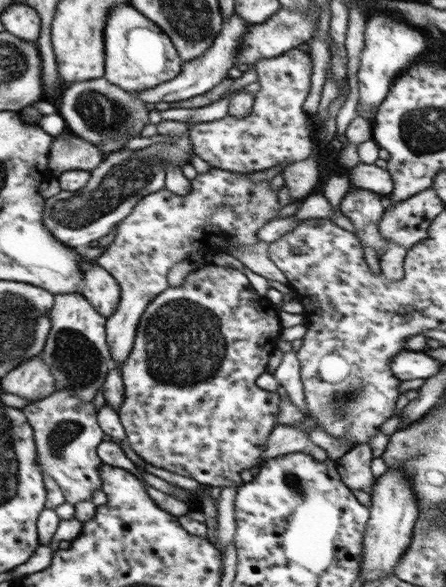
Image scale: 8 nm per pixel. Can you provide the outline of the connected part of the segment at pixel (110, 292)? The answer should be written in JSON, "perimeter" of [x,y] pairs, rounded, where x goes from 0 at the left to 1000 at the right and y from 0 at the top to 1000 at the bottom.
{"perimeter":[[[206,448],[206,455],[193,460],[184,486],[182,501],[229,538],[242,540],[265,525],[271,503],[267,484],[217,448]]]}

